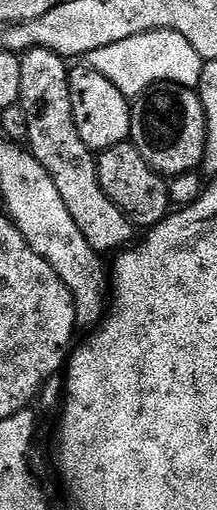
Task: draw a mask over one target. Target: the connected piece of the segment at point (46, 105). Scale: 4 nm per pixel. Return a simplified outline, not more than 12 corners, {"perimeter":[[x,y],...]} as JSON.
{"perimeter":[[22,52],[29,150],[100,253],[137,234],[73,117],[68,60]]}

